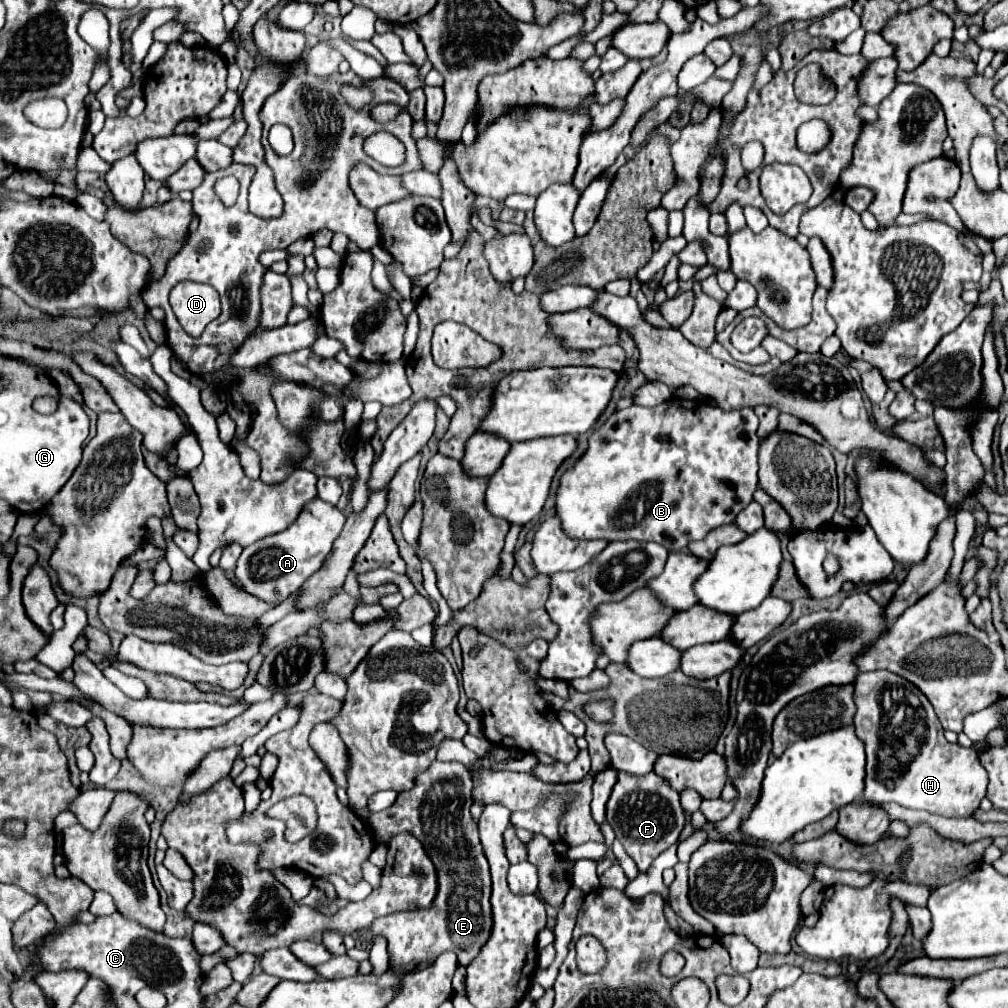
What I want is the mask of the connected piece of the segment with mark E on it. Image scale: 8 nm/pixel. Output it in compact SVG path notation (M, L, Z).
M434 760L430 768L418 776L412 790L398 794L394 806L368 816L368 826L382 844L388 844L394 834L410 832L422 842L438 870L438 898L434 898L430 910L386 914L370 926L372 936L386 936L389 969L396 974L422 970L446 950L460 950L462 966L468 966L490 936L490 868L478 838L478 822L470 814L472 802L472 778L468 768L460 762Z

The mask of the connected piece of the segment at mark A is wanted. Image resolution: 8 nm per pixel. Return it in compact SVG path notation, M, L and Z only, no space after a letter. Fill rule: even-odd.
M316 498L302 510L300 518L288 530L246 546L236 562L234 576L248 594L280 604L322 566L324 558L332 550L332 542L338 538L344 526L344 520L346 516L336 506Z

